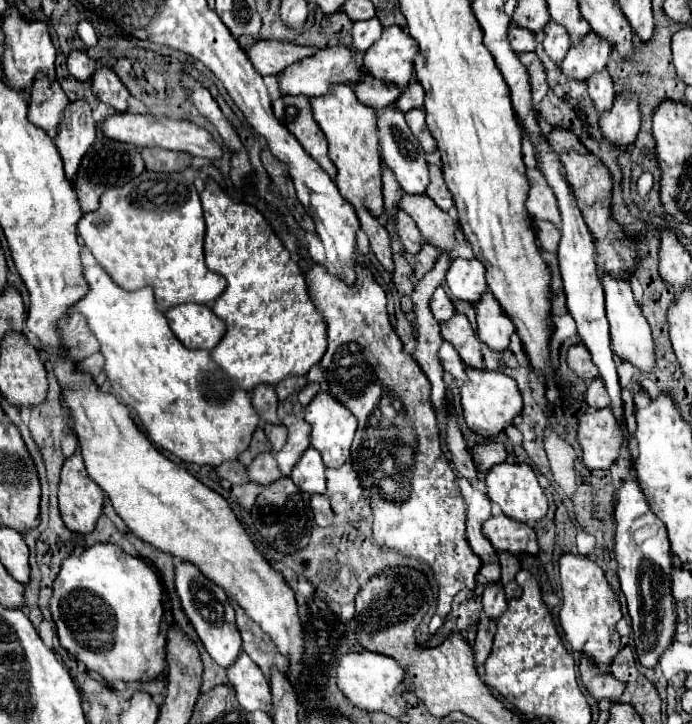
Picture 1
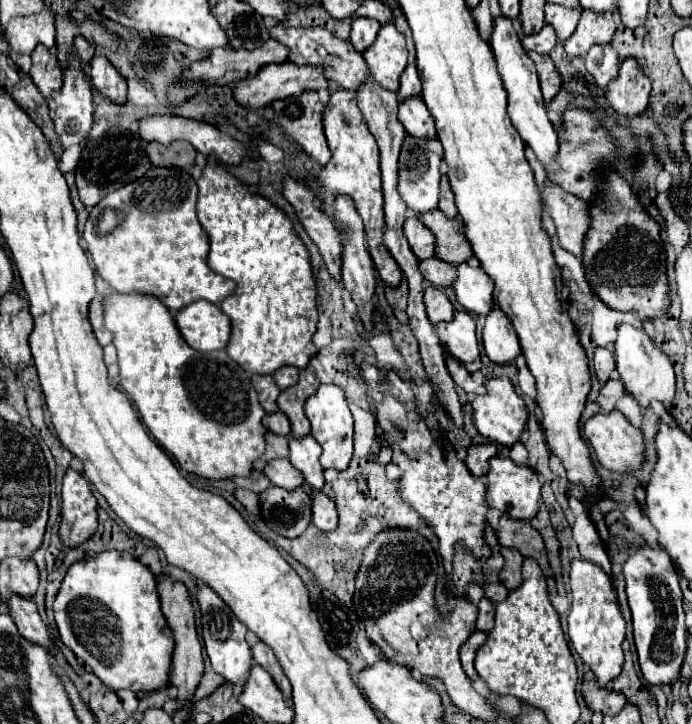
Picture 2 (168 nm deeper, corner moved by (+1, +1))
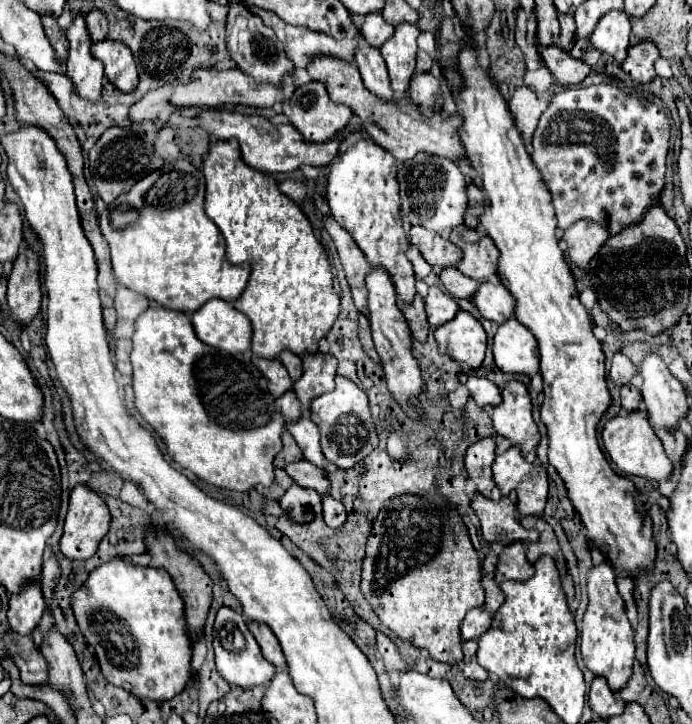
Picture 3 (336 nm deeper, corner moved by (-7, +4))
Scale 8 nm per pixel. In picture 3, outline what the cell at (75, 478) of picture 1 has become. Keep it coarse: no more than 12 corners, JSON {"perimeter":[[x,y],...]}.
{"perimeter":[[85,483],[71,491],[61,553],[89,559],[111,523]]}

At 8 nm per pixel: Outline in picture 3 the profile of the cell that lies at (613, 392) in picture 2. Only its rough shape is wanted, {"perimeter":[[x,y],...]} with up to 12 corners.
{"perimeter":[[635,385],[621,387],[621,407],[635,411],[641,405],[641,393]]}

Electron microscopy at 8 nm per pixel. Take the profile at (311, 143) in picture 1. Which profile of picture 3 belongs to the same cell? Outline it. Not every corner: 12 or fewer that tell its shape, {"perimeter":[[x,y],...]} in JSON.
{"perimeter":[[319,81],[297,87],[283,113],[305,139],[325,143],[349,125]]}

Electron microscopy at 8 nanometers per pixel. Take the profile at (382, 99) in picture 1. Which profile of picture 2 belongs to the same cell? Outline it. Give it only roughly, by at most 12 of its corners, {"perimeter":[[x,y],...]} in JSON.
{"perimeter":[[285,28],[271,38],[289,62],[323,66],[345,90],[365,82],[367,64],[349,40],[325,28]]}

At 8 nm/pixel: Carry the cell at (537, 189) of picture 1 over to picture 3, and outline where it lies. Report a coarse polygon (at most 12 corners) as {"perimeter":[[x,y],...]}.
{"perimeter":[[581,219],[563,231],[567,255],[585,267],[609,233]]}

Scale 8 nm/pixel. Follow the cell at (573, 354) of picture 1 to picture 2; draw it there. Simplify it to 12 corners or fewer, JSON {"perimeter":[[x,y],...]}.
{"perimeter":[[607,348],[593,356],[595,374],[605,384],[615,370],[615,356]]}

